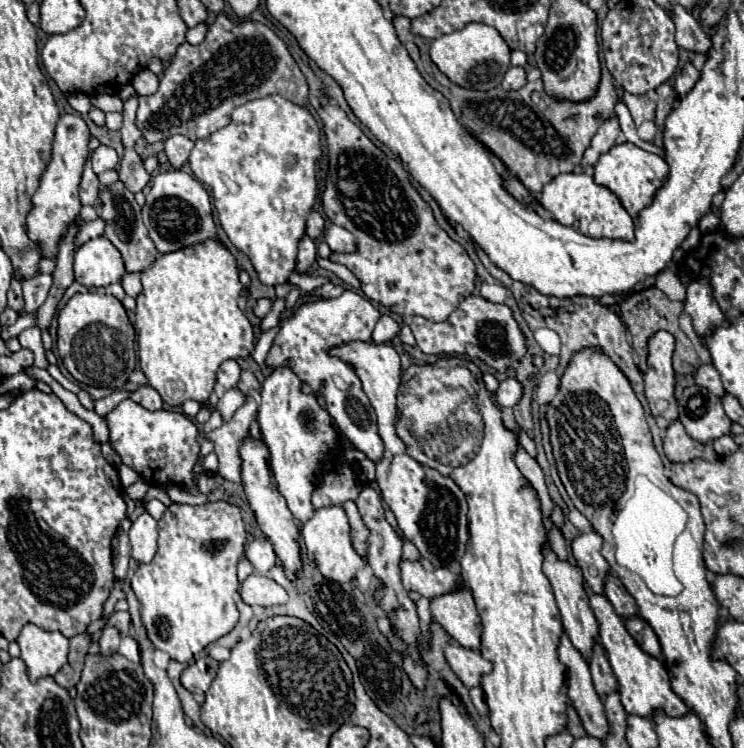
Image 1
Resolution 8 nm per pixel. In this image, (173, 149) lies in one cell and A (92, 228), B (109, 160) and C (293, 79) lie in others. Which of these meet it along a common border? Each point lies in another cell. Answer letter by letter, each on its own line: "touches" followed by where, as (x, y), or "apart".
A: apart
B: apart
C: touches (180, 134)

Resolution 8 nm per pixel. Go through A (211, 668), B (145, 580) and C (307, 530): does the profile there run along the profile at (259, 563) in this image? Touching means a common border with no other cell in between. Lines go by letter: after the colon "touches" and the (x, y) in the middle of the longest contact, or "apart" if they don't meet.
A: apart
B: touches (244, 547)
C: apart

